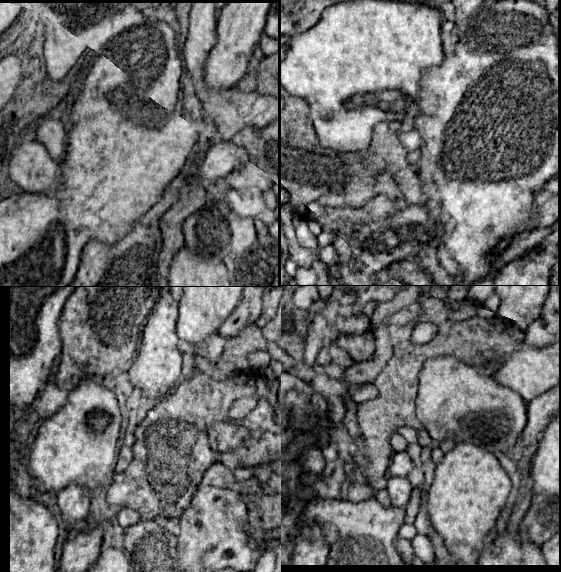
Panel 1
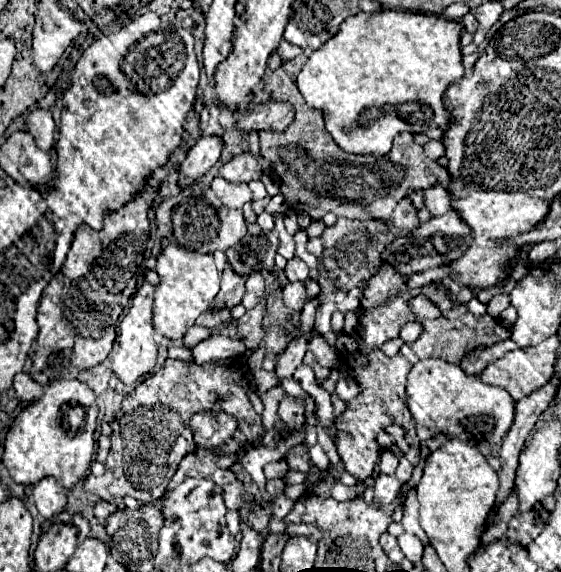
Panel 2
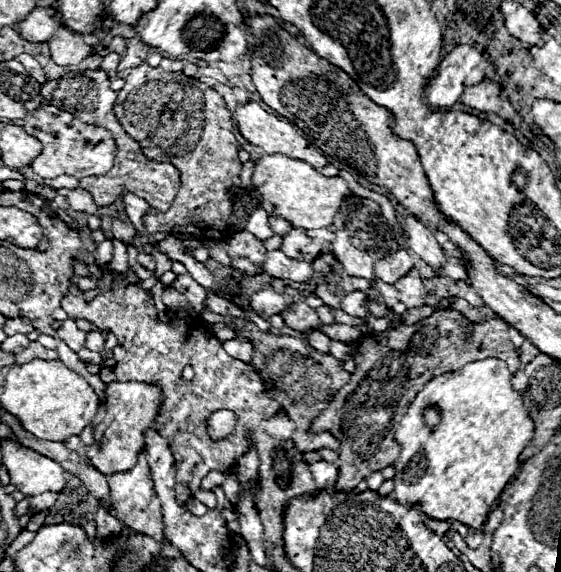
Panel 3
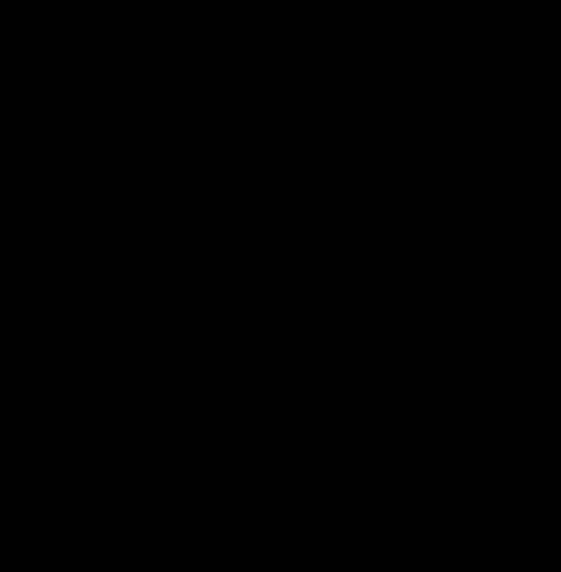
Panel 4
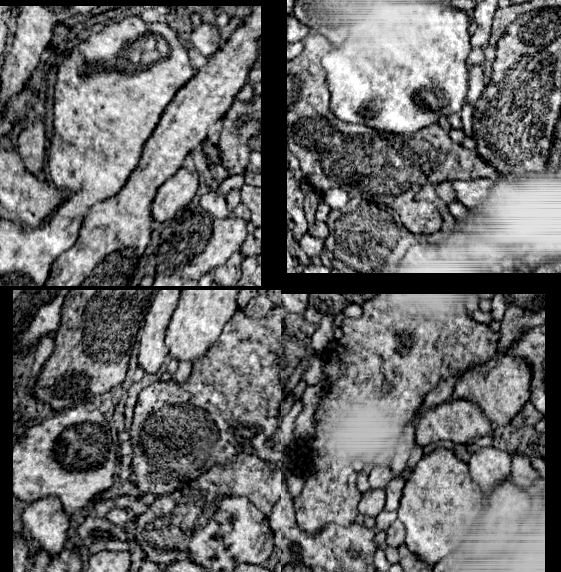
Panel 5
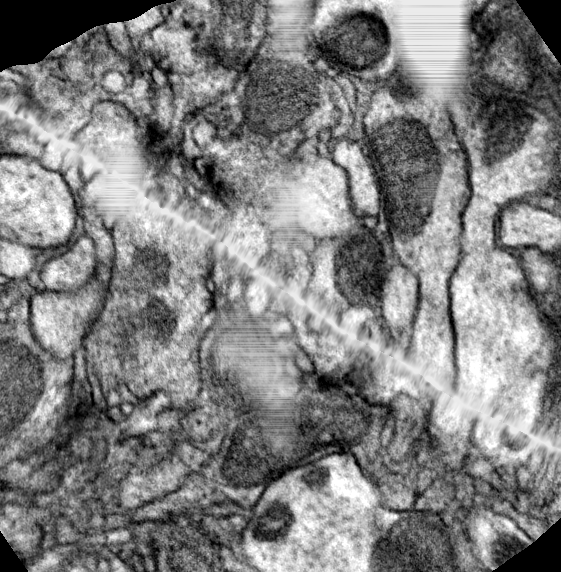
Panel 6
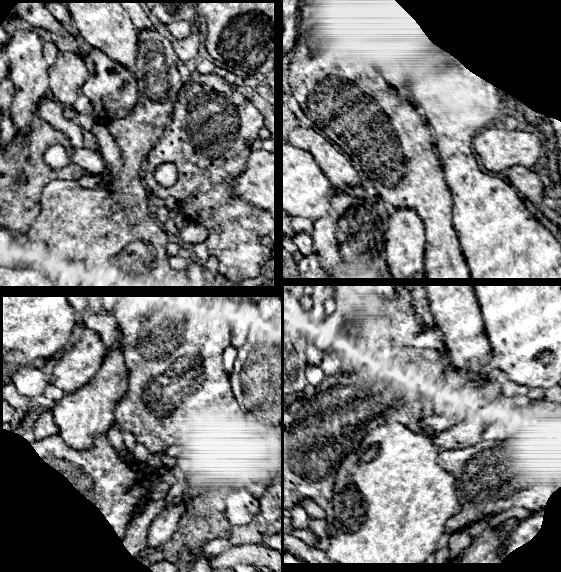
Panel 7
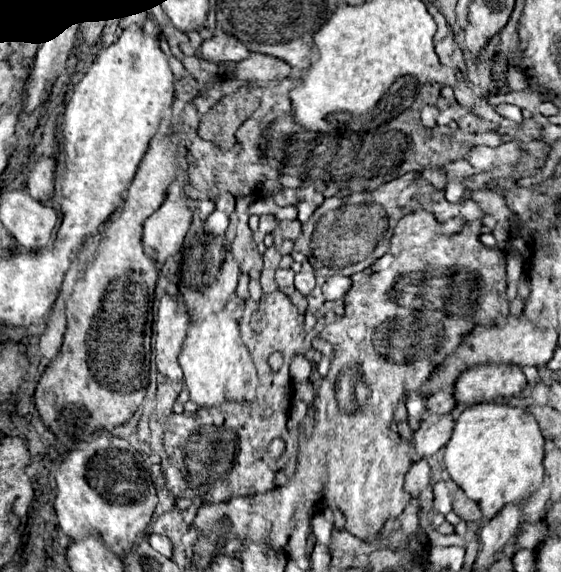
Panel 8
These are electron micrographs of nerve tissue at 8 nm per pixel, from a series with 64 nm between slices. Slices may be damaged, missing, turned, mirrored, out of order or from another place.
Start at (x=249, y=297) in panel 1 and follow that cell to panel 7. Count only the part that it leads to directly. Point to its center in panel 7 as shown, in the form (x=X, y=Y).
(x=310, y=272)

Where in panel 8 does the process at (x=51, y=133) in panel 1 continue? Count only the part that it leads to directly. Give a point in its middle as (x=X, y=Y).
(x=42, y=185)

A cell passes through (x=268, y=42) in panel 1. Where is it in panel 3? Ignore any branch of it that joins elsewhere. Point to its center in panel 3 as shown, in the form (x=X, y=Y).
(x=527, y=352)

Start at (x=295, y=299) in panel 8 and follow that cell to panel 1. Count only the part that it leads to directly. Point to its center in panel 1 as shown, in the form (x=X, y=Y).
(x=272, y=300)

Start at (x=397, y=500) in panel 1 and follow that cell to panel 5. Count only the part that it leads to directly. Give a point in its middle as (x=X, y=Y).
(x=373, y=503)

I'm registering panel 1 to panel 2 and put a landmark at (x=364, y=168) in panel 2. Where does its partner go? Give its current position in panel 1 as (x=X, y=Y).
(x=345, y=157)

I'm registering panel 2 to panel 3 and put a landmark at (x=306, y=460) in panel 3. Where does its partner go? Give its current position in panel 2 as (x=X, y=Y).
(x=436, y=222)

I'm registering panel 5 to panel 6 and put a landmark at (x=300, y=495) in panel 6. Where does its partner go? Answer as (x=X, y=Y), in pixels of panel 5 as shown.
(x=393, y=107)

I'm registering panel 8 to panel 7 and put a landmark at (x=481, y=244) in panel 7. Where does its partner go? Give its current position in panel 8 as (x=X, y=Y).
(x=115, y=170)

